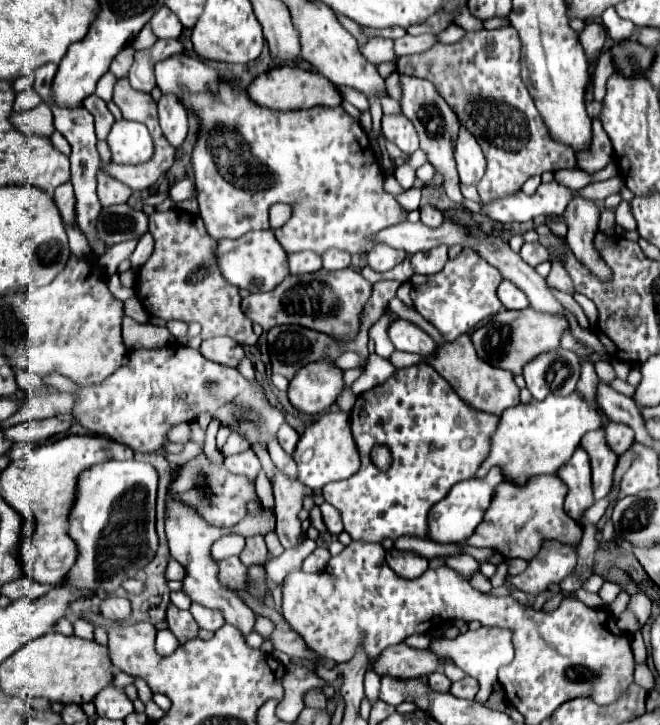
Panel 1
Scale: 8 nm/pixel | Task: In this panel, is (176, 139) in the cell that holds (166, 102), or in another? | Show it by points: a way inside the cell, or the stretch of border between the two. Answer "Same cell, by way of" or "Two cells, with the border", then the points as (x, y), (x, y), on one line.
Same cell, by way of (180, 126)

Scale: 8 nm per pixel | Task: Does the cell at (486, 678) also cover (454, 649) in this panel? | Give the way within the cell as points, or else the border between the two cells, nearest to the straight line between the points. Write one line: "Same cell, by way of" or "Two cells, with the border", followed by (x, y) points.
Same cell, by way of (484, 675), (467, 657)

